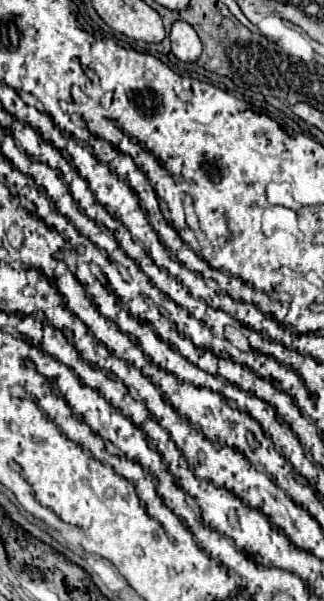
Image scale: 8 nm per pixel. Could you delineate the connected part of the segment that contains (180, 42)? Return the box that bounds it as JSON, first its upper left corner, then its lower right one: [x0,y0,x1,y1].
[169,20,201,62]

